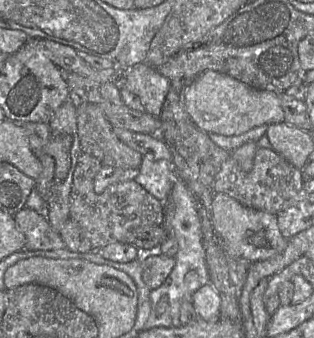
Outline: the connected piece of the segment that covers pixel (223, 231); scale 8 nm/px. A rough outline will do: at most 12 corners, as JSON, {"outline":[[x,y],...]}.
{"outline":[[213,195],[214,229],[228,257],[254,263],[288,239],[274,213]]}

